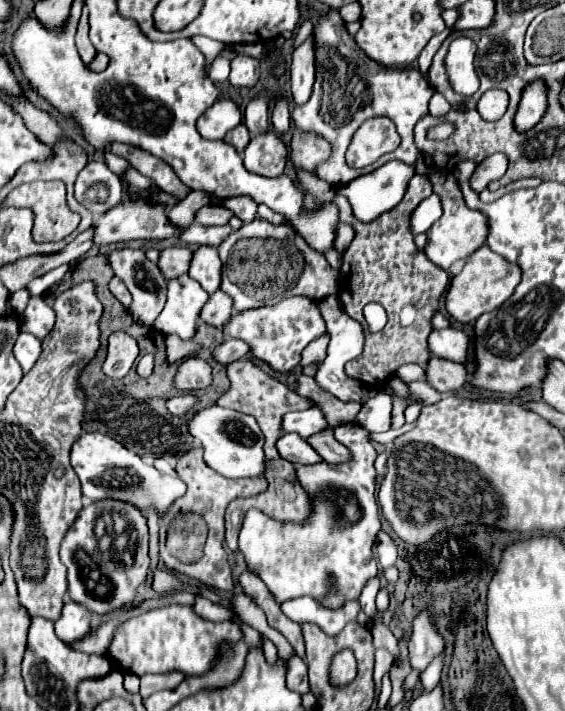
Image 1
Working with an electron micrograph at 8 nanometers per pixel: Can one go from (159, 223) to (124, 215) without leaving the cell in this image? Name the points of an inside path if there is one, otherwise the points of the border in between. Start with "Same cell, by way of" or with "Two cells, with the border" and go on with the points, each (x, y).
Same cell, by way of (126, 212)

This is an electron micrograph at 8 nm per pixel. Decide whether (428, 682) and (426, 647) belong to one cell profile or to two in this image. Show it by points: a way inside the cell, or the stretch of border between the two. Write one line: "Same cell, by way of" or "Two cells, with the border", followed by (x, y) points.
Two cells, with the border (419, 676), (423, 674), (423, 672), (427, 669), (427, 666), (430, 666), (431, 662), (433, 662), (433, 660), (437, 656), (443, 655)

